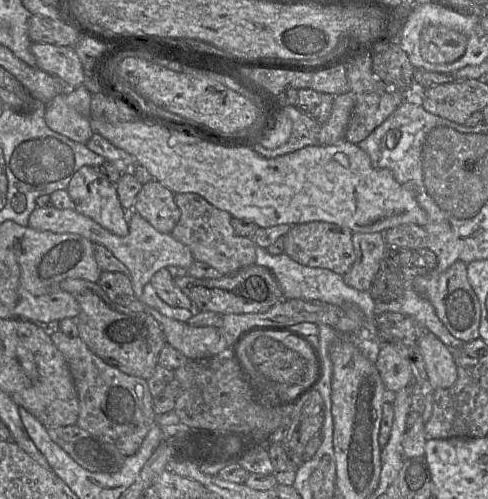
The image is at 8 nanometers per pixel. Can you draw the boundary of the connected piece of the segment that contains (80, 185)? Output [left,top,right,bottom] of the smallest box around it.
[68,166,129,237]

